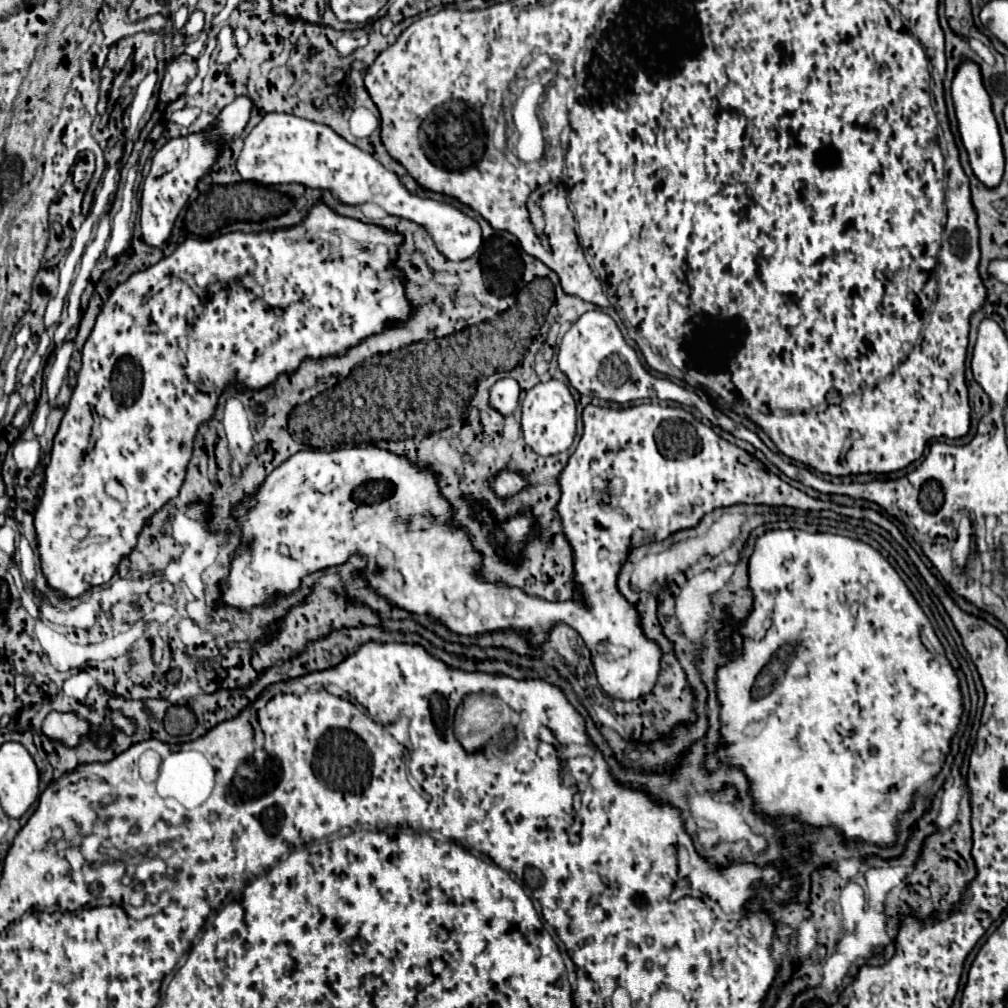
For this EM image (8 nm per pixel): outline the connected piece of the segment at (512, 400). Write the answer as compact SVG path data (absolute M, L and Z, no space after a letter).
M500 378L492 388L490 388L490 406L518 406L518 396L520 396L520 386L514 378Z

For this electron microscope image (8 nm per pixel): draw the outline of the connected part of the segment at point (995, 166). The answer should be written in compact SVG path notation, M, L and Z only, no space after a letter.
M962 60L962 66L958 68L954 82L952 82L952 100L954 100L954 108L956 108L960 138L968 152L970 166L972 166L976 178L986 188L996 188L1004 174L1004 154L1002 154L998 124L996 124L996 118L994 118L992 106L990 106L990 96L982 84L978 64L974 64L970 60Z

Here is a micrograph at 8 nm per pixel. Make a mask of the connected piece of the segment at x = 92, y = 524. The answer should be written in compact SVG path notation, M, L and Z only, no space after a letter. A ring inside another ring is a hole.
M316 204L312 210L310 210L310 214L308 214L308 218L300 224L300 226L294 226L294 228L284 228L284 230L274 230L274 232L260 232L260 234L242 234L242 232L232 232L232 234L224 234L224 236L216 236L216 238L210 238L210 240L188 240L188 242L182 242L180 246L178 246L178 250L174 250L174 254L170 254L168 258L164 258L164 260L160 260L158 264L154 264L154 266L150 266L150 268L146 268L146 270L142 270L142 272L136 272L136 274L132 274L126 282L122 282L122 284L118 284L116 286L116 290L110 294L110 298L106 300L106 304L102 306L102 312L98 314L98 320L96 320L96 326L94 326L94 330L92 330L92 334L90 334L90 338L86 340L86 344L84 344L84 348L82 348L82 368L80 368L80 372L78 372L78 384L76 384L76 388L74 388L74 394L72 394L72 400L70 400L70 404L68 404L68 410L66 410L66 414L64 414L64 418L62 418L62 422L60 422L60 428L58 428L58 432L56 432L56 436L54 436L54 446L52 446L52 456L50 456L50 464L48 464L48 468L46 468L46 484L44 484L44 494L42 494L42 500L40 500L40 504L36 506L36 512L34 512L34 526L36 526L36 534L38 534L38 552L40 552L40 562L42 562L42 570L44 570L44 574L46 574L46 578L48 578L48 584L52 586L52 588L56 588L56 590L60 590L60 592L64 592L66 596L70 596L70 598L76 598L76 596L80 596L82 592L86 592L88 588L92 588L92 586L98 586L98 584L104 584L104 582L108 582L112 576L114 576L114 572L116 572L116 568L118 568L118 562L120 562L120 558L122 556L126 556L134 546L136 546L136 538L138 538L138 532L140 532L140 528L144 526L144 522L156 512L156 510L160 510L168 500L172 500L174 496L178 496L178 490L180 490L180 486L182 486L182 482L184 482L184 476L186 476L186 464L188 464L188 460L190 460L190 456L192 456L192 442L194 442L194 434L196 434L196 430L198 430L198 426L204 422L204 420L208 420L212 414L214 414L214 406L216 406L216 400L218 400L218 396L222 394L222 390L226 388L226 386L238 386L238 388L252 388L252 390L260 390L260 388L266 388L268 384L272 384L276 378L278 378L278 374L292 374L294 370L296 370L296 366L300 366L300 362L304 360L304 358L322 358L322 356L332 356L332 354L342 354L344 350L346 350L346 346L352 346L352 344L356 344L356 342L360 342L362 338L366 338L366 336L370 336L370 330L372 330L372 334L376 332L376 330L380 330L388 320L406 320L408 316L410 316L410 312L412 312L412 306L410 306L410 302L404 298L404 292L402 292L402 280L400 280L400 274L392 268L392 260L388 260L388 258L394 258L396 256L396 234L390 234L388 230L384 230L384 228L380 228L380 226L372 226L372 224L362 224L362 222L358 222L358 220L352 220L352 218L344 218L344 216L340 216L340 214L336 214L334 210L330 210L326 204ZM356 242L360 242L362 246L360 248L356 248L354 250L354 246L352 244L356 244ZM382 244L390 244L390 246L386 246L386 250L384 252L378 252L376 248L378 246L382 246ZM364 248L368 248L368 252L370 254L378 254L378 258L374 260L374 262L360 262L356 256L358 256L358 250L364 250ZM238 278L252 278L254 282L258 282L260 284L260 296L252 290L252 288L246 288L246 286L240 286L238 284ZM178 336L184 336L186 338L186 350L182 350L180 346L178 346ZM108 480L118 480L126 490L128 490L128 498L126 493L126 500L124 502L118 502L118 500L114 500L114 498L110 498L106 492L104 492L104 486L106 486L106 482ZM72 526L82 526L82 528L86 528L88 530L88 534L82 538L82 540L76 540L76 538L72 538L70 536L70 530L72 530Z

